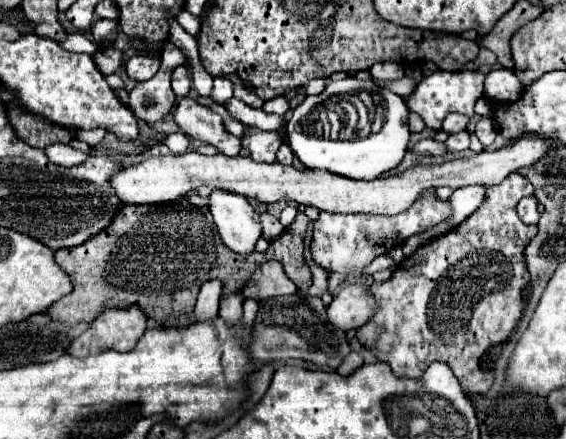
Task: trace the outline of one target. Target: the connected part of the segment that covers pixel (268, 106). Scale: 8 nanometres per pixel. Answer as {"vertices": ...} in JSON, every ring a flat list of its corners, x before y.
{"vertices":[[275,97,275,99,269,99,263,103,263,109,269,111,269,113,285,113,287,111,287,99,285,97]]}

